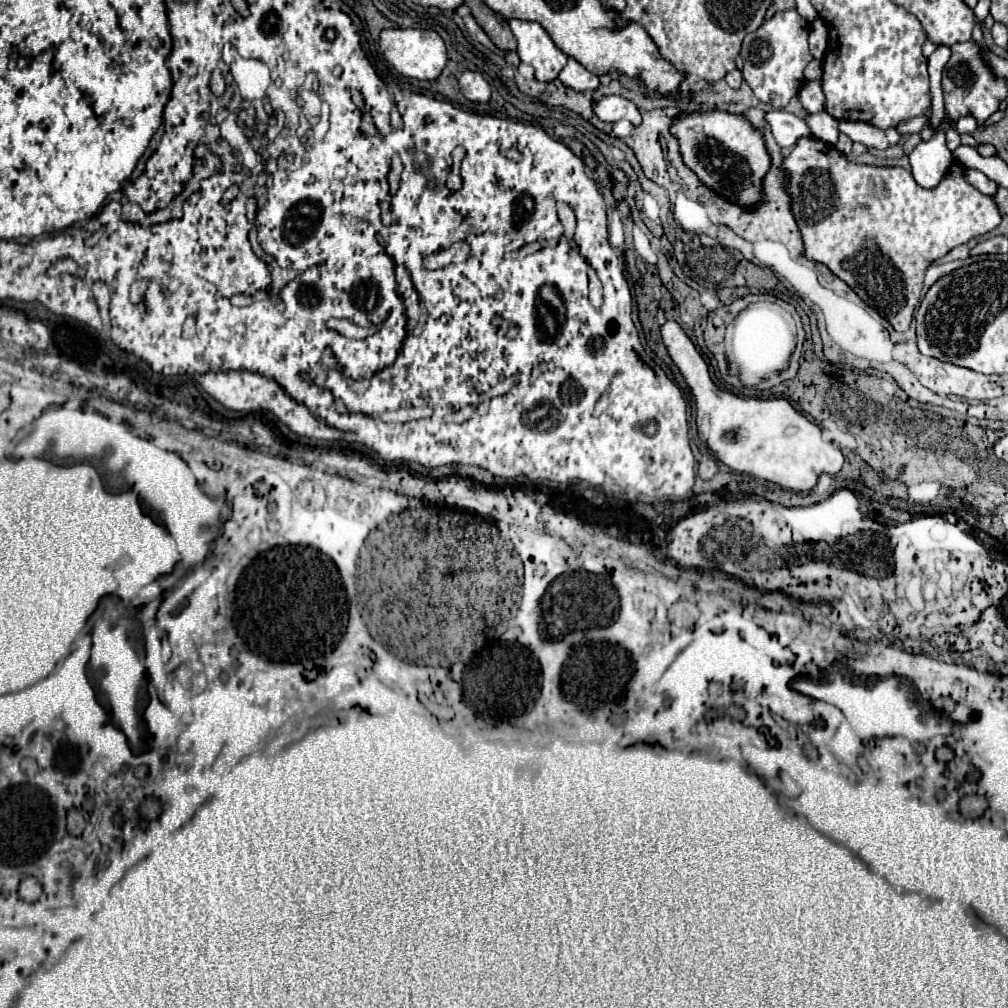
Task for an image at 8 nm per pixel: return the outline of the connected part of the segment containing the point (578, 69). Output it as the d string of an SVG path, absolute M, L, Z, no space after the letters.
M568 58L566 68L560 72L558 76L566 86L578 90L578 92L594 92L600 84L598 76L590 70L586 70L580 62L576 62L574 58Z

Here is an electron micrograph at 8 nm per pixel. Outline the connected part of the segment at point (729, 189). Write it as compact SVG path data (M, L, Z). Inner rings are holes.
M694 110L684 112L670 132L680 140L680 152L684 164L698 174L698 178L714 192L740 202L742 206L760 200L762 178L770 168L770 156L766 152L762 134L752 130L744 116L736 116L726 110Z

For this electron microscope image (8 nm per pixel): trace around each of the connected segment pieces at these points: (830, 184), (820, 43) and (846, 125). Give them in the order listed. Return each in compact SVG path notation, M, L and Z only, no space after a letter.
M802 136L794 150L784 158L782 172L786 178L786 192L790 194L792 214L804 240L806 258L828 266L868 306L878 310L878 314L886 318L896 332L906 332L910 328L928 264L948 254L954 246L966 244L970 238L982 236L1000 224L994 200L980 194L964 180L964 168L958 162L952 162L950 172L936 188L926 190L918 186L914 176L904 168L856 164L832 144L814 136Z
M820 18L810 24L810 52L816 60L822 60L826 52L826 26Z
M840 120L838 122L838 130L842 134L846 134L850 140L854 142L862 142L864 146L874 146L874 148L888 148L888 146L894 146L900 138L900 134L896 130L878 130L870 124L864 124L864 122L850 122L850 120Z

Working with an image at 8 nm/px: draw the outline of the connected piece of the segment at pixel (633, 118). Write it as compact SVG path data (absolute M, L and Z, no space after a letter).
M604 96L602 100L594 102L594 112L602 122L630 120L634 126L642 122L642 114L638 106L624 96Z

